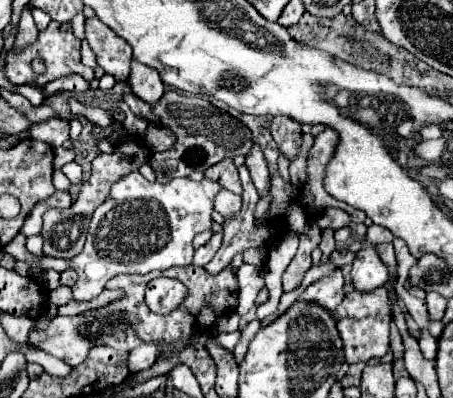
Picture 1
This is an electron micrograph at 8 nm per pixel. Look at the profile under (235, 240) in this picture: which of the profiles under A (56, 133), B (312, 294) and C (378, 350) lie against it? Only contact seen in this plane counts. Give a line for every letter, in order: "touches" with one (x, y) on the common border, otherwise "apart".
A: apart
B: apart
C: apart

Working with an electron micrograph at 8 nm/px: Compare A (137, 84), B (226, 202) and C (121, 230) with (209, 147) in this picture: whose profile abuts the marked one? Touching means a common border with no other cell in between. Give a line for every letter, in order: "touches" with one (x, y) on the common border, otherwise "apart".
A: touches (159, 99)
B: apart
C: touches (171, 179)

